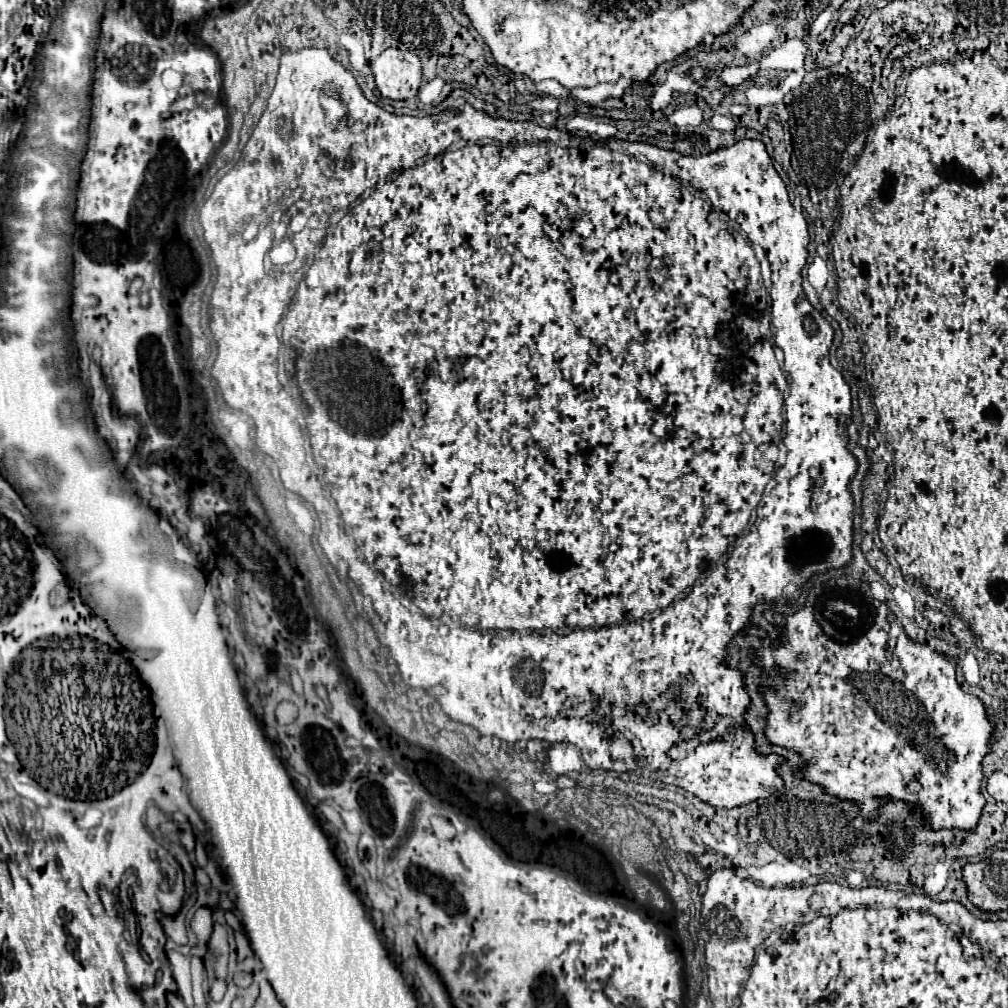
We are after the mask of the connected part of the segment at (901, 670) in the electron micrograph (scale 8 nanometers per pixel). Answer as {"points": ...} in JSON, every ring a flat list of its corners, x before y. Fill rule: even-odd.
{"points":[[854,579,854,587,852,581,848,581,848,587,844,583,844,589,828,589,826,593,818,593,818,591,810,591,806,605,794,613,794,615,782,615,776,611,764,611,764,617,768,619,770,625,782,629,780,637,774,639,770,645,758,649,754,653,754,663,766,673,766,679,762,681,762,685,766,687,762,691,762,697,766,701,768,707,768,719,766,719,766,727,764,727,764,737,770,745,778,745,778,747,786,747,790,751,794,751,796,755,802,757,804,765,798,765,794,769,794,777,798,779,806,779,810,783,816,783,824,789,824,793,838,797,842,801,854,801,860,807,860,815,866,821,874,821,878,815,878,809,886,803,886,799,894,799,894,801,904,801,910,805,910,813,914,817,920,817,920,823,938,831,938,829,962,829,962,831,974,831,980,817,982,817,982,809,986,805,986,799,982,795,982,761,984,757,992,751,992,735,996,729,996,723,990,719,984,703,972,695,962,691,960,683,956,681,956,657,950,657,946,653,938,653,934,649,930,649,924,643,912,641,906,633,896,637,896,649,892,649,892,653,888,653,888,633,890,633,890,619,888,619,888,605,886,601,876,601,872,599,870,593,870,583,862,581,862,579],[792,713,800,713,800,721,792,723,790,715],[912,781,920,783,920,789,914,789,914,793,908,791,908,785]]}

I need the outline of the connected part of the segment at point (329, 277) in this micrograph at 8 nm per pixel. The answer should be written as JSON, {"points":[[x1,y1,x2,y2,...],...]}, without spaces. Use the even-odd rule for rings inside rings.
{"points":[[312,47,312,49,300,49,300,51,296,51,296,53,284,53,284,55,282,55,282,61,280,61,280,71,278,71,278,79,276,79,276,87,274,87,274,91,272,91,272,95,270,95,270,99,268,99,268,107,266,107,266,111,264,111,264,115,262,115,262,117,260,117,260,121,258,121,258,125,256,125,256,129,254,129,254,133,252,133,252,137,250,137,250,139,248,139,248,143,246,143,246,145,244,145,244,149,242,149,242,159,240,159,240,161,238,161,238,165,236,165,236,167,232,167,232,169,230,169,230,171,228,171,228,173,226,173,226,175,224,175,224,177,222,177,222,179,220,179,220,181,218,181,218,183,216,183,216,187,214,187,214,191,212,191,212,195,210,195,210,197,208,197,208,199,206,199,206,203,204,203,204,207,202,207,202,211,200,211,200,223,202,223,202,227,204,227,204,241,206,241,206,243,208,243,208,247,210,247,210,251,212,251,212,259,214,259,214,263,216,263,216,267,218,267,218,277,216,277,216,283,214,283,214,291,212,291,212,295,210,295,210,331,212,331,212,335,214,335,214,339,216,339,216,343,218,343,218,345,226,345,226,341,230,341,230,333,246,333,246,329,254,329,254,333,274,333,274,329,278,329,278,325,280,325,280,319,282,319,282,313,284,313,284,311,286,311,286,305,290,305,290,297,294,297,294,299,292,299,292,305,290,305,290,311,288,311,288,313,286,313,286,317,284,317,284,321,282,321,282,327,284,327,284,333,282,333,282,335,314,335,314,357,312,357,312,359,310,359,310,357,308,357,308,359,306,359,306,361,304,361,304,367,298,367,298,365,296,365,296,371,294,371,294,373,292,373,292,369,288,369,288,365,286,365,286,367,284,367,284,363,282,363,282,359,280,359,280,363,278,363,278,369,280,369,280,383,282,383,282,385,284,385,284,387,286,387,286,389,288,389,288,391,290,391,290,393,292,393,292,397,294,397,294,401,296,401,296,403,298,403,298,409,300,409,300,419,302,419,302,413,304,413,304,419,306,419,306,427,308,427,308,433,310,433,310,445,312,445,312,451,316,451,316,455,314,455,314,457,316,457,316,465,318,465,318,467,320,467,320,469,322,469,322,479,324,479,324,483,326,483,326,485,328,485,328,489,330,489,330,491,332,491,332,497,334,497,334,499,336,499,336,503,338,503,338,509,340,509,340,513,342,513,342,519,344,519,344,525,346,525,346,527,348,527,348,529,350,529,350,531,352,531,352,537,354,537,354,541,356,541,356,545,358,545,358,547,360,547,360,551,362,551,362,553,364,553,364,557,366,557,366,561,368,561,368,563,370,563,370,565,374,565,374,569,376,569,376,571,380,571,380,573,382,573,382,575,384,575,384,577,386,577,386,581,388,581,388,583,392,583,392,585,394,585,394,587,398,587,398,589,400,589,400,591,402,591,402,593,404,593,404,595,406,595,406,597,408,597,408,599,410,599,410,600,405,600,405,601,404,601,404,602,403,602,403,603,405,603,405,604,406,604,406,603,410,603,410,607,411,607,411,613,410,613,410,611,408,611,408,609,406,609,406,607,404,607,404,605,402,605,402,603,400,603,400,599,398,599,398,597,396,597,396,595,394,595,394,593,392,593,392,591,390,591,390,589,388,589,388,587,380,587,380,579,378,579,378,575,368,575,368,577,366,577,366,585,364,585,364,581,354,581,354,579,352,579,352,577,350,577,350,579,348,579,348,583,352,583,352,587,350,587,350,589,352,589,352,595,354,595,354,605,356,605,356,611,358,611,358,613,360,613,360,615,364,615,364,617,366,617,366,607,370,607,370,609,372,609,372,611,374,611,374,615,376,615,376,617,374,617,374,621,376,621,376,625,380,625,380,623,382,623,382,625,380,625,380,631,378,631,378,641,380,641,380,643,382,643,382,645,384,645,384,647,388,647,388,651,390,651,390,657,392,657,392,659,394,659,394,661,396,661,396,665,398,665,398,669,400,669,400,675,402,675,402,681,404,681,404,683,406,683,406,685,408,685,408,687,422,687,422,689,426,689,426,691,428,691,428,693,430,693,430,695,434,695,434,697,436,697,436,699,438,699,438,703,440,703,440,705,442,705,442,709,444,709,444,713,446,713,446,715,448,715,448,717,450,717,450,719,454,719,454,721,460,721,460,723,466,723,466,725,472,725,472,727,474,727,474,729,478,729,478,731,480,731,480,733,486,733,486,735,488,735,488,733,490,733,490,735,494,735,494,737,498,737,498,739,502,739,502,741,520,741,520,739,524,739,524,741,530,741,530,739,542,739,542,741,548,741,548,743,558,743,558,741,566,741,566,743,572,743,572,745,576,745,576,747,578,747,578,749,580,749,580,751,582,751,582,759,584,759,584,761,586,761,586,765,588,765,588,767,590,767,590,769,612,769,612,771,616,771,616,772,626,772,626,771,627,771,627,769,626,769,626,766,625,766,625,765,624,765,624,764,623,764,623,763,622,763,622,762,619,762,619,761,612,761,612,759,610,759,610,745,608,745,608,739,612,739,612,737,624,737,624,739,626,739,626,741,628,741,628,743,630,743,630,745,632,745,632,749,634,749,634,755,636,755,636,757,638,757,638,761,640,761,640,763,642,763,642,767,644,767,644,769,646,769,646,771,654,771,654,773,660,773,660,771,662,771,662,777,660,777,660,779,662,779,662,781,664,781,664,783,672,783,672,785,676,785,676,787,682,787,682,789,688,789,688,791,690,791,690,793,694,793,694,795,696,795,696,797,700,797,700,799,702,799,702,801,706,801,706,803,710,803,710,805,712,805,712,807,740,807,740,805,746,805,746,803,752,803,752,801,756,801,756,799,764,799,764,797,770,797,770,795,772,795,772,793,774,793,774,791,776,791,776,789,780,789,780,787,782,787,782,779,780,779,780,777,778,777,778,773,776,773,776,765,778,765,778,763,780,763,780,761,782,761,782,757,778,757,778,755,768,755,768,757,762,757,762,755,758,755,758,753,754,753,754,751,752,751,752,747,754,747,754,739,752,739,752,735,750,735,750,733,748,733,748,731,746,731,746,729,744,729,744,727,738,727,738,729,736,729,736,731,734,731,734,733,730,733,730,735,728,735,728,737,726,737,726,739,722,739,722,737,718,737,718,739,715,739,715,740,711,740,711,741,710,741,710,742,709,742,709,743,708,743,708,744,707,744,707,743,703,743,703,742,701,742,701,743,699,743,699,745,698,745,698,746,697,746,697,747,696,747,696,748,695,748,695,749,694,749,694,751,692,751,692,753,688,753,688,757,686,757,686,759,682,759,682,761,676,761,676,759,672,759,672,757,670,757,670,755,668,755,668,751,670,751,670,749,672,749,672,747,674,747,674,745,676,745,676,743,678,743,678,741,684,741,684,739,686,739,686,735,684,735,684,731,682,731,682,727,684,727,684,725,682,725,682,723,680,723,680,713,684,713,684,711,682,711,682,709,684,709,684,701,682,701,682,699,674,699,674,705,668,705,668,707,666,707,666,709,664,709,664,711,662,711,662,713,658,713,658,715,656,715,656,717,652,717,652,723,650,723,650,727,648,727,648,725,646,725,646,721,644,721,644,717,640,717,640,715,636,715,636,713,632,713,632,711,634,711,634,709,636,709,636,707,640,707,640,705,646,705,646,703,650,703,650,701,654,701,654,699,656,699,656,697,658,697,658,695,660,695,660,691,664,691,664,689,670,689,670,687,674,687,674,685,680,685,680,679,686,679,686,677,692,677,692,675,694,675,694,673,696,673,696,671,698,671,698,669,708,669,708,667,710,667,710,677,706,677,706,673,702,673,702,689,698,689,698,705,710,705,710,713,716,713,716,715,722,715,722,717,736,717,736,713,732,713,732,711,738,711,738,713,742,713,742,711,744,711,744,709,746,709,746,705,748,705,748,695,746,695,746,691,744,691,744,683,742,683,742,673,738,673,738,671,732,671,732,669,726,669,726,667,722,667,722,665,720,665,720,661,722,661,722,659,724,659,724,649,726,649,726,643,728,643,728,641,730,641,730,639,732,639,732,637,734,637,734,635,736,635,736,633,738,633,738,631,746,631,746,633,750,633,750,635,758,635,758,637,764,637,764,631,760,631,760,629,756,629,756,627,748,627,748,617,750,617,750,611,752,611,752,607,754,607,754,605,756,605,756,603,760,603,760,601,776,601,776,603,778,603,778,605,782,605,782,603,786,603,786,601,790,601,790,599,796,599,796,597,798,597,798,593,796,593,796,591,798,591,798,589,800,589,800,587,802,587,802,583,804,583,804,581,808,581,808,577,810,577,810,575,814,575,814,573,822,573,822,571,826,571,826,569,830,569,830,567,842,567,842,565,846,565,846,563,848,563,848,561,850,561,850,557,852,557,852,495,850,495,850,493,848,493,848,481,850,481,850,477,852,477,852,475,854,475,854,473,856,473,856,461,854,461,854,457,852,457,852,455,850,455,850,453,848,453,848,449,846,449,846,437,848,437,848,435,846,435,846,427,848,427,848,421,850,421,850,415,852,415,852,411,850,411,850,407,852,407,852,397,850,397,850,387,848,387,848,383,846,383,846,381,844,381,844,377,842,377,842,373,840,373,840,371,836,371,836,369,834,369,834,367,832,367,832,365,830,365,830,359,828,359,828,349,830,349,830,345,832,345,832,335,834,335,834,331,832,331,832,327,830,327,830,323,828,323,828,321,826,321,826,319,824,319,824,317,822,317,822,315,820,315,820,313,818,313,818,311,816,311,816,309,814,309,814,307,812,307,812,305,810,305,810,303,806,303,806,301,804,301,804,293,802,293,802,275,800,275,800,273,802,273,802,267,804,267,804,265,806,265,806,259,808,259,808,249,806,249,806,247,808,247,808,243,809,243,809,233,808,233,808,224,807,224,807,221,806,221,806,219,804,219,804,215,802,215,802,213,796,213,796,209,794,209,794,207,792,207,792,203,790,203,790,201,788,201,788,193,786,193,786,185,784,185,784,181,782,181,782,177,780,177,780,175,778,175,778,171,776,171,776,169,774,169,774,165,772,165,772,159,770,159,770,157,768,157,768,153,766,153,766,149,764,149,764,143,762,143,762,141,750,141,750,139,744,139,744,141,738,141,738,143,736,143,736,145,732,145,732,147,724,147,724,149,716,149,716,151,712,151,712,153,708,153,708,155,698,155,698,157,694,157,694,155,690,155,690,157,686,157,686,155,680,155,680,153,674,153,674,151,664,151,664,149,658,149,658,147,652,147,652,145,646,145,646,143,628,143,628,155,626,155,626,151,622,151,622,149,620,149,620,151,616,151,616,149,608,149,608,147,598,147,598,145,602,145,602,143,596,143,596,141,594,141,594,139,590,139,590,137,586,137,586,139,580,139,580,137,574,137,574,135,568,135,568,133,560,133,560,131,556,131,556,129,546,129,546,127,538,127,538,125,534,125,534,123,530,123,530,121,504,121,504,119,494,119,494,117,490,117,490,115,486,115,486,113,482,113,482,111,476,111,476,109,474,109,474,107,472,107,472,105,468,105,468,103,466,103,466,107,464,107,464,111,462,111,462,115,456,115,456,113,454,113,454,111,442,111,442,113,438,113,438,115,432,115,432,117,408,117,408,115,394,115,394,113,388,113,388,111,384,111,384,109,380,109,380,107,378,107,378,105,374,105,374,103,370,103,370,101,368,101,368,99,366,99,366,97,364,97,364,93,362,93,362,91,360,91,360,87,358,87,358,83,356,83,356,79,354,79,354,75,352,75,352,73,350,73,350,71,348,71,348,69,344,69,344,67,342,67,342,63,338,63,338,61,334,61,334,59,332,59,332,57,330,57,330,53,328,53,328,51,326,51,326,49,316,49,316,47],[521,141,522,141,522,142,526,142,526,143,534,143,534,141,556,141,556,143,534,143,534,145,526,145,526,143,520,143,520,142,521,142],[286,185,294,185,294,189,302,189,302,197,294,197,294,203,296,203,296,201,300,201,300,199,304,199,304,201,308,201,308,203,312,203,312,205,314,205,314,207,318,207,318,205,322,205,322,207,318,207,318,209,322,209,322,213,324,213,324,201,326,201,326,199,330,199,330,201,328,201,328,207,326,207,326,213,328,213,328,211,338,211,338,207,340,207,340,201,342,201,342,211,348,211,348,213,346,213,346,215,344,215,344,217,342,217,342,219,340,219,340,223,338,223,338,225,336,225,336,227,332,227,332,229,328,229,328,235,326,235,326,239,324,239,324,243,322,243,322,247,320,247,320,251,318,251,318,253,316,253,316,255,314,255,314,261,312,261,312,265,310,265,310,267,308,267,308,269,306,269,306,275,304,275,304,279,302,279,302,281,300,281,300,285,298,285,298,291,296,291,296,295,294,295,294,279,292,279,292,275,294,275,294,271,296,271,296,269,300,269,300,267,302,267,302,265,304,265,304,261,306,261,306,247,302,247,302,249,298,249,298,253,296,253,296,259,294,259,294,261,292,261,292,263,288,263,288,265,282,265,282,267,280,267,280,265,276,265,276,263,274,263,274,261,272,261,272,257,270,257,270,249,272,249,272,243,274,243,274,229,276,229,276,225,278,225,278,223,280,223,280,221,282,221,282,217,284,217,284,215,286,215,286,213,282,213,282,201,286,201],[358,189,374,189,374,193,372,193,372,191,370,191,370,193,368,193,368,195,366,195,366,197,362,197,362,193,360,193,360,191,358,191],[690,189,702,189,702,193,706,193,706,195,708,195,708,197,710,197,710,203,712,203,712,205,714,205,714,207,716,207,716,209,720,209,720,211,722,211,722,213,726,213,726,215,728,215,728,219,734,219,734,221,736,221,736,223,738,223,738,225,740,225,740,229,742,229,742,231,744,231,744,233,742,233,742,231,736,231,736,229,732,229,732,227,730,227,730,223,728,223,728,221,726,221,726,219,724,219,724,217,722,217,722,215,720,215,720,213,718,213,718,211,714,211,714,209,712,209,712,205,710,205,710,203,706,203,706,201,702,201,702,199,700,199,700,197,696,197,696,195,694,195,694,193,692,193,692,191,690,191],[750,243,754,243,754,245,760,245,760,247,762,247,762,249,764,249,764,251,766,251,766,257,768,257,768,261,770,261,770,267,772,267,772,289,770,289,770,293,774,293,774,305,770,305,770,309,772,309,772,325,774,325,774,342,772,342,772,333,770,333,770,309,766,309,766,307,768,307,768,291,766,291,766,287,764,287,764,283,762,283,762,275,760,275,760,263,758,263,758,259,756,259,756,257,750,257,750,253,754,253,754,251,752,251,752,245,750,245],[783,439,784,439,784,445,786,445,786,447,788,447,788,457,786,457,786,463,784,463,784,467,780,467,780,469,778,469,778,468,777,468,777,467,776,467,776,463,777,463,777,460,778,460,778,455,779,455,779,450,778,450,778,443,779,443,779,442,781,442,781,441,783,441],[682,593,688,593,688,595,686,595,686,597,684,597,684,599,682,599,682,601,680,601,680,603,672,603,672,601,674,601,674,599,676,599,676,597,680,597,680,595,682,595],[658,609,662,609,662,613,660,613,660,615,656,615,656,617,652,617,652,619,648,619,648,621,646,621,646,619,640,619,640,617,644,617,644,615,648,615,648,613,654,613,654,611,658,611],[562,627,594,627,594,629,572,629,572,631,570,631,570,633,568,633,568,635,564,635,564,633,558,633,558,631,556,631,556,629,562,629],[501,629,528,629,528,631,522,631,522,633,518,633,518,631,502,631,502,633,490,633,490,631,488,631,488,633,484,633,484,632,485,632,485,631,487,631,487,630,501,630],[588,693,590,693,590,699,588,699,588,701,584,701,584,697,586,697,586,695,588,695],[586,707,590,707,590,709,594,709,594,713,582,713,582,709,586,709],[600,707,604,707,604,709,614,709,614,707,620,707,620,709,622,709,622,713,626,713,626,711,630,711,630,713,626,713,626,715,622,715,622,717,614,717,614,715,612,715,612,713,608,713,608,711,602,711,602,709,600,709],[602,719,608,719,608,721,610,721,610,727,606,727,606,725,602,725],[638,733,644,733,644,747,640,747,640,739,638,739]]}

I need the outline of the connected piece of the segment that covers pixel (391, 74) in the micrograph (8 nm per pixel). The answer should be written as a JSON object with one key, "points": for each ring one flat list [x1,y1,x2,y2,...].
{"points":[[386,49,372,65,376,89,384,99,412,99,420,87,420,59,410,51]]}

